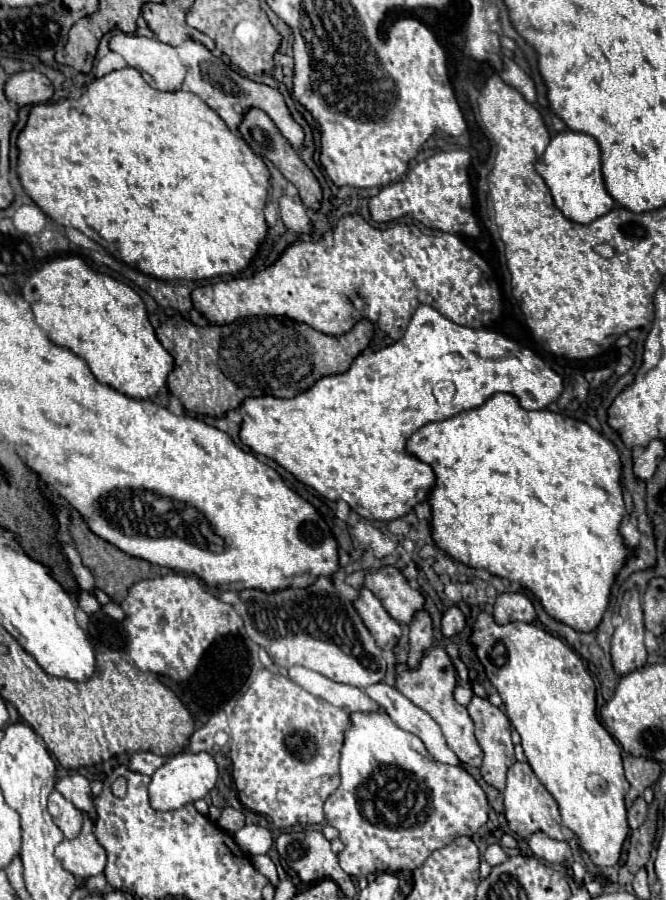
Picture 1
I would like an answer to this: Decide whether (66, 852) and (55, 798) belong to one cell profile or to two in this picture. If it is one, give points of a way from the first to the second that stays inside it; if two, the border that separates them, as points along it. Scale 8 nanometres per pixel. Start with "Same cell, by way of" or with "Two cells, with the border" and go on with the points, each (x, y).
Two cells, with the border (64, 838), (71, 840), (75, 839), (75, 837), (78, 837), (81, 834), (81, 829), (84, 824), (82, 812)

